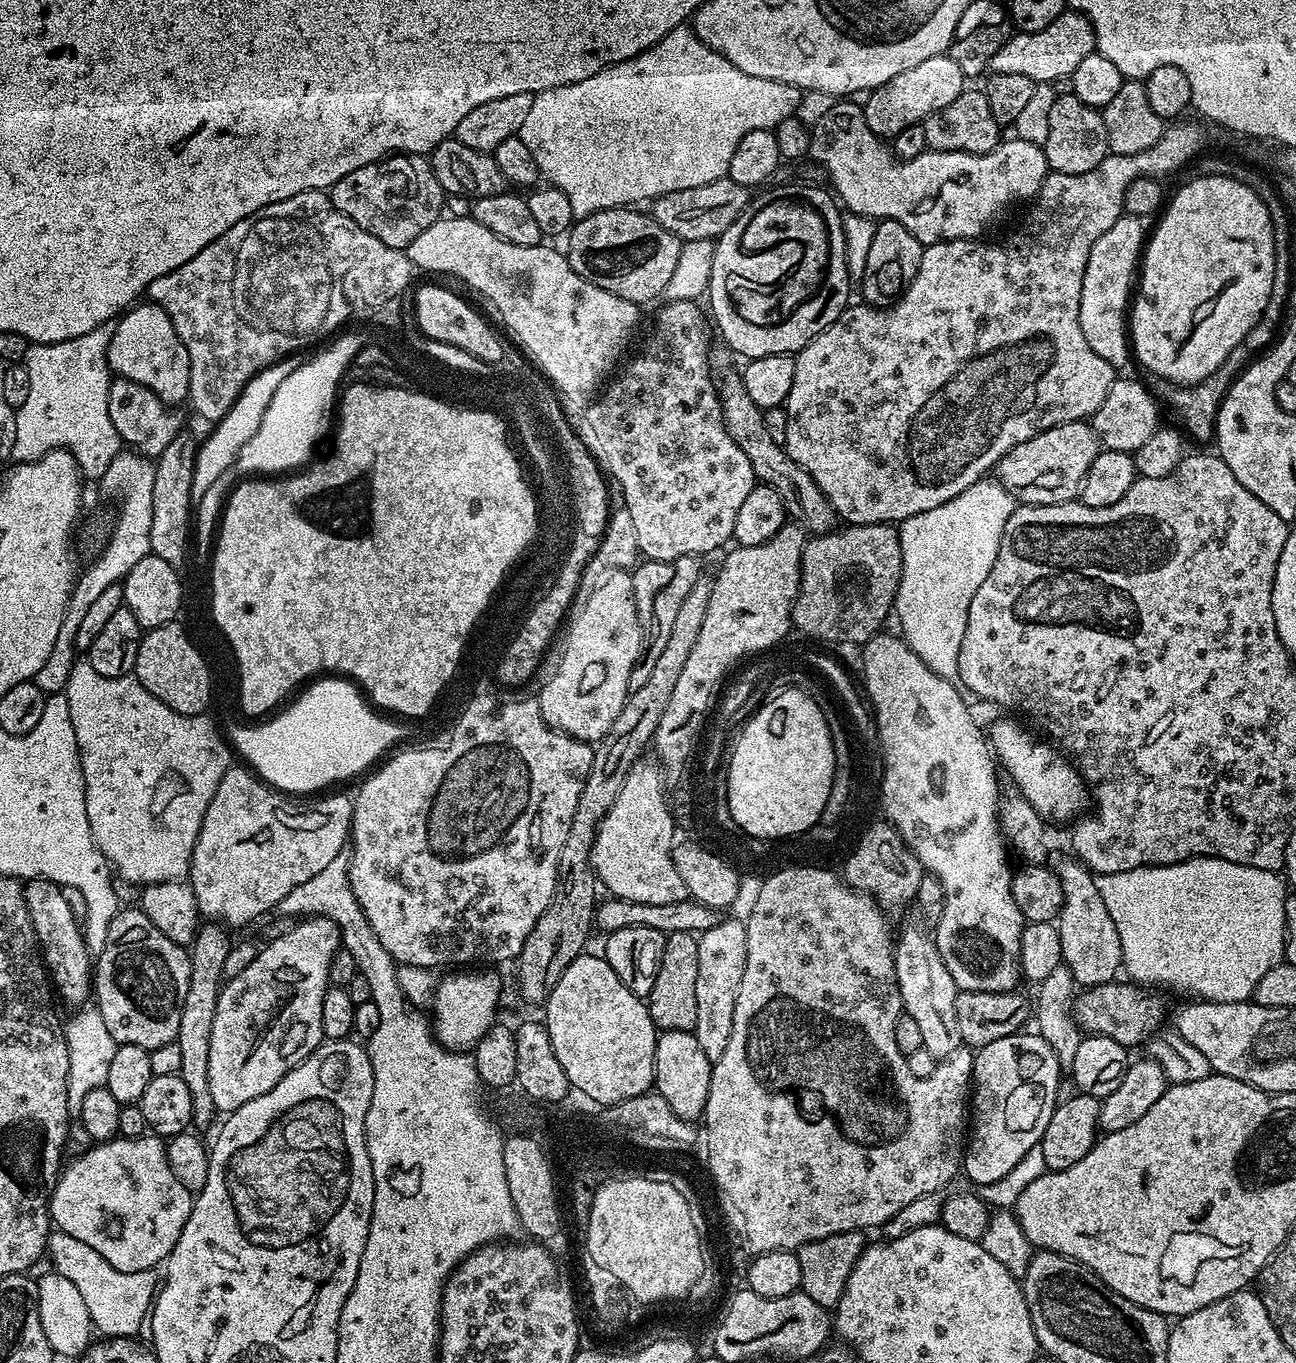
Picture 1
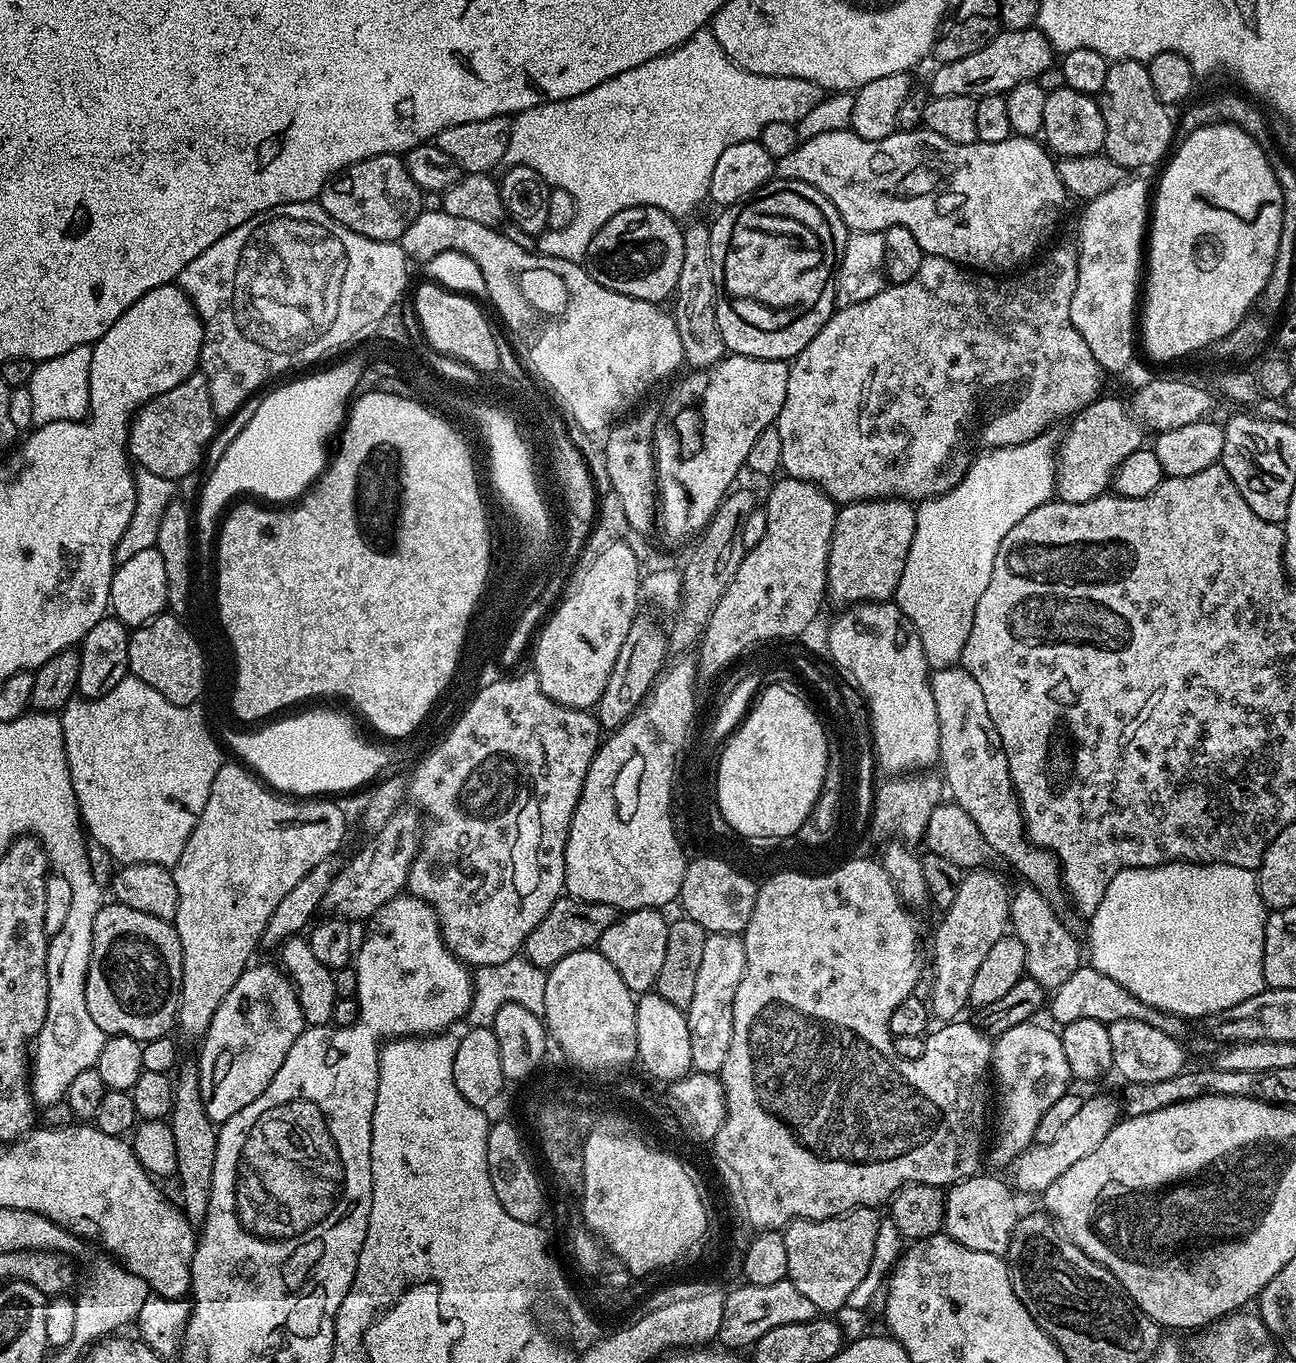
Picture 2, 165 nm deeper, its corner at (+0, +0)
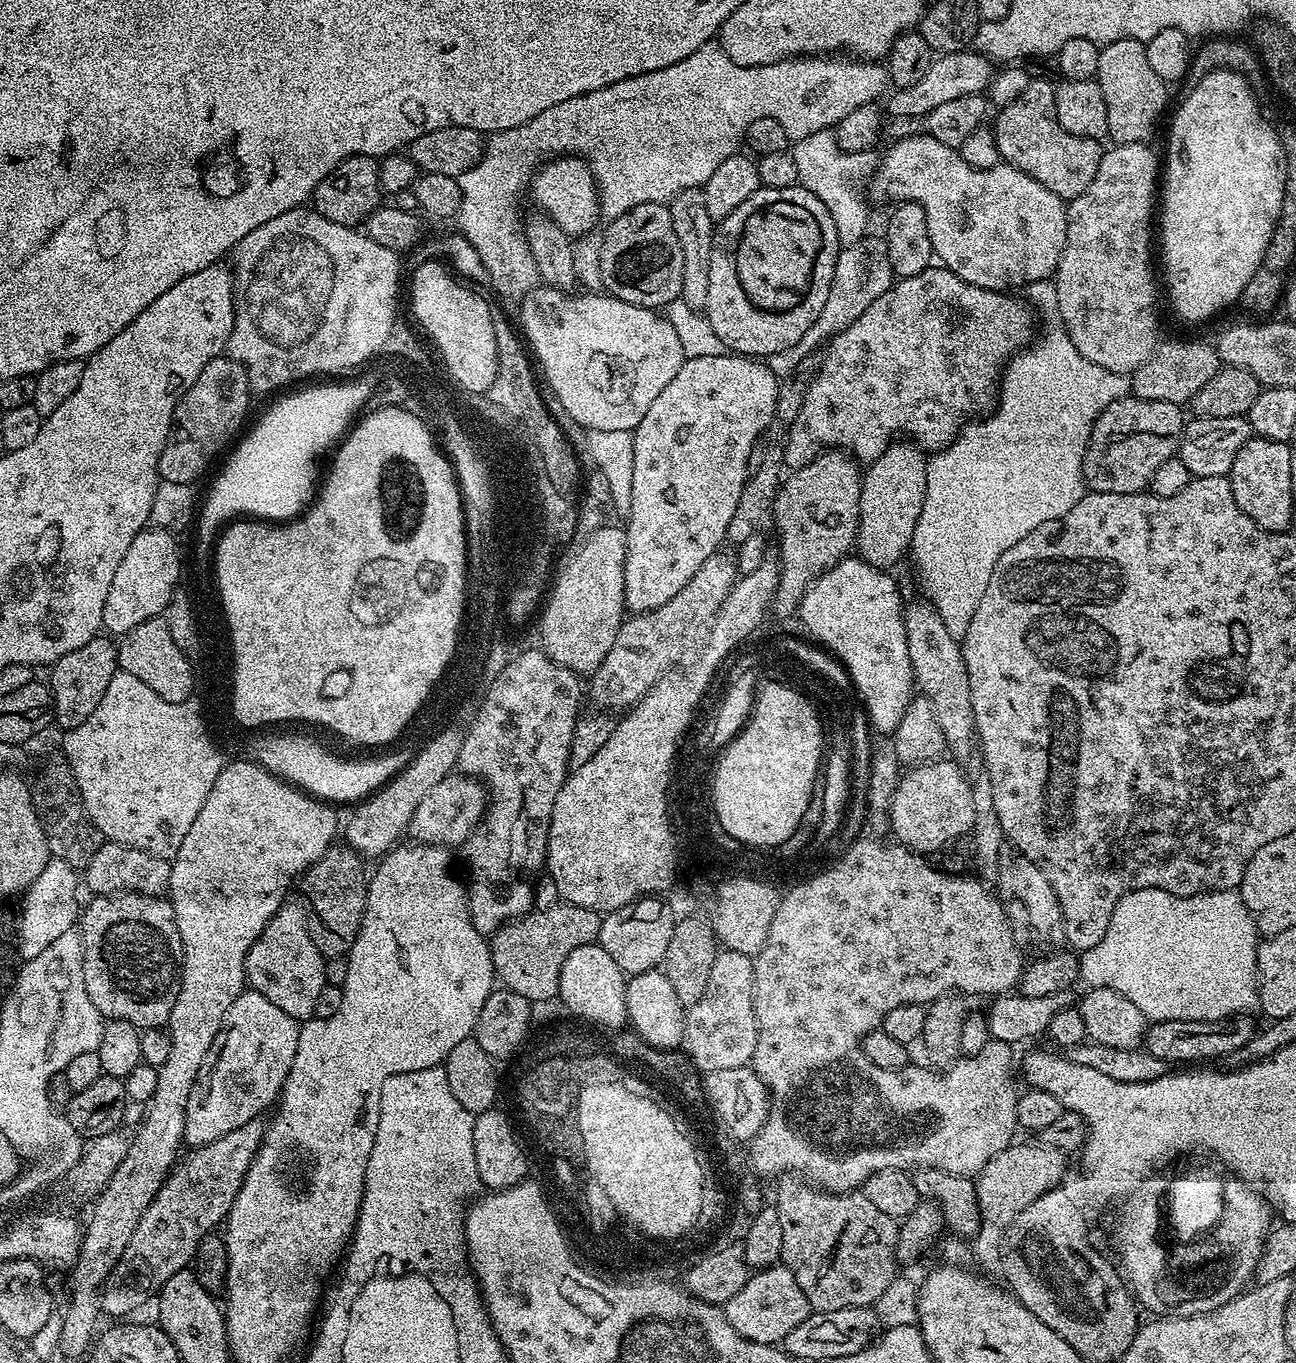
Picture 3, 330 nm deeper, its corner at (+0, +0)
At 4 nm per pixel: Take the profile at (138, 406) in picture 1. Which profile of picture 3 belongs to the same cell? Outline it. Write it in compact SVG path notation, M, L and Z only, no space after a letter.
M227 354L206 362L202 374L198 374L198 382L194 382L194 386L190 386L190 390L186 390L186 394L182 394L182 398L176 403L172 429L168 431L168 441L158 462L161 481L195 485L196 479L207 470L208 463L220 451L223 453L245 427L248 396L250 397L248 375L243 364Z

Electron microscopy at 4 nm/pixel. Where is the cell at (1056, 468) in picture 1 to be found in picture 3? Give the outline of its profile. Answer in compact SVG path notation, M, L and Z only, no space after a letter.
M1134 395L1110 402L1094 422L1084 455L1084 482L1091 491L1134 494L1145 491L1154 470L1180 450L1186 412L1174 402L1140 400Z

